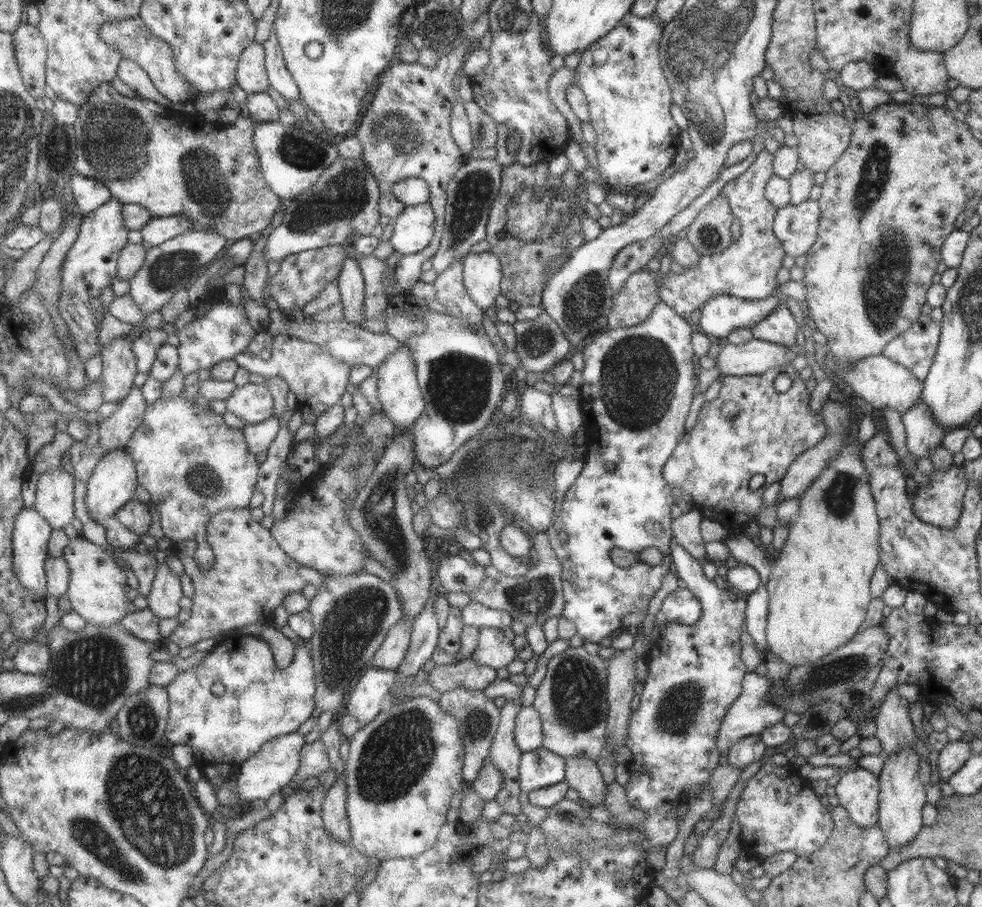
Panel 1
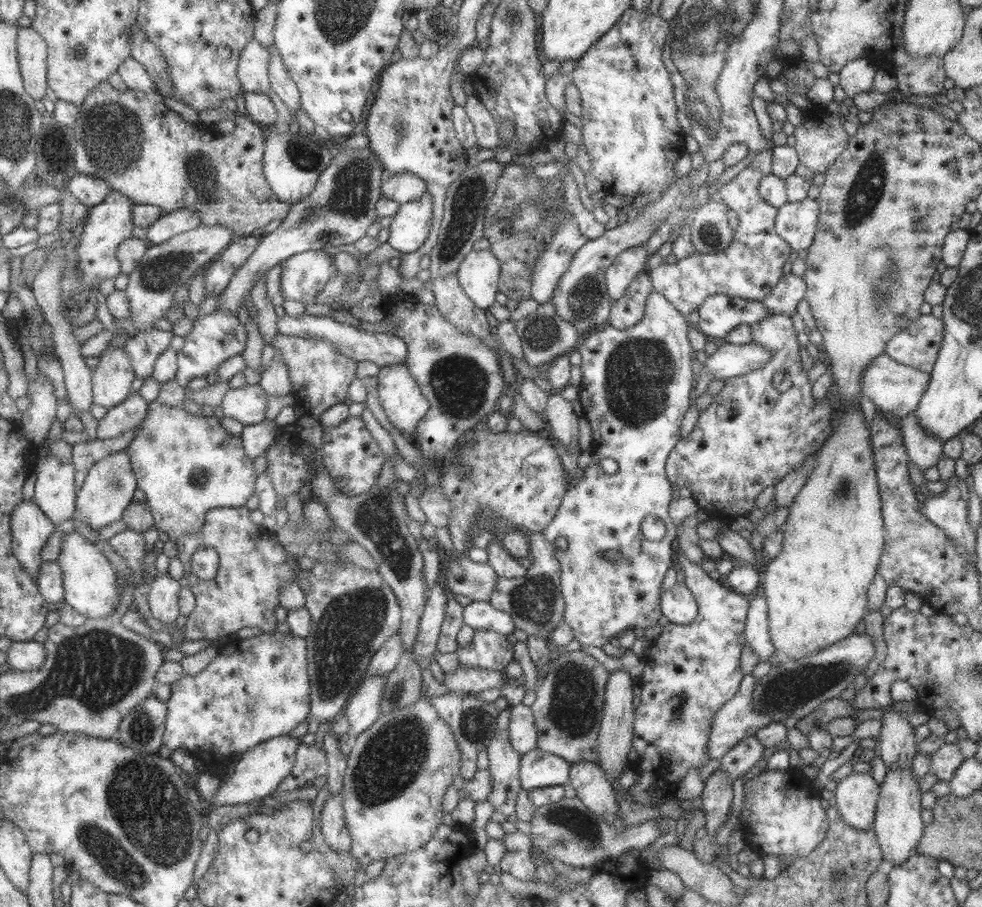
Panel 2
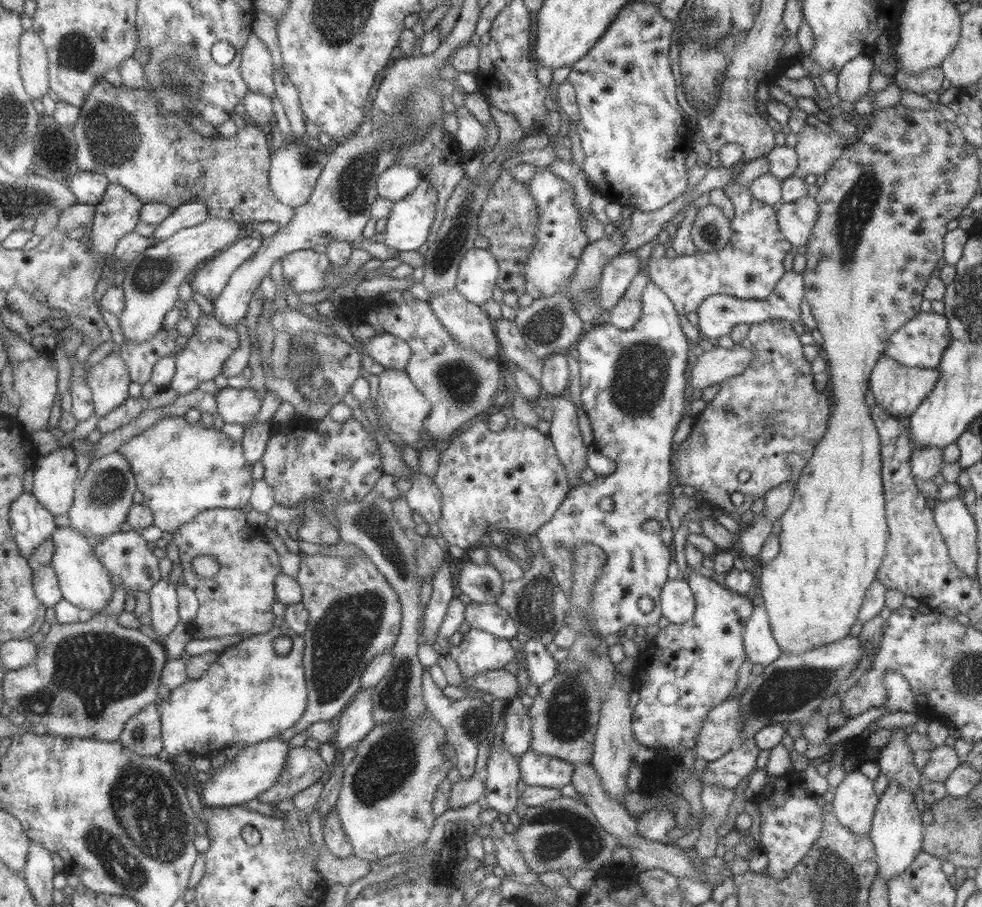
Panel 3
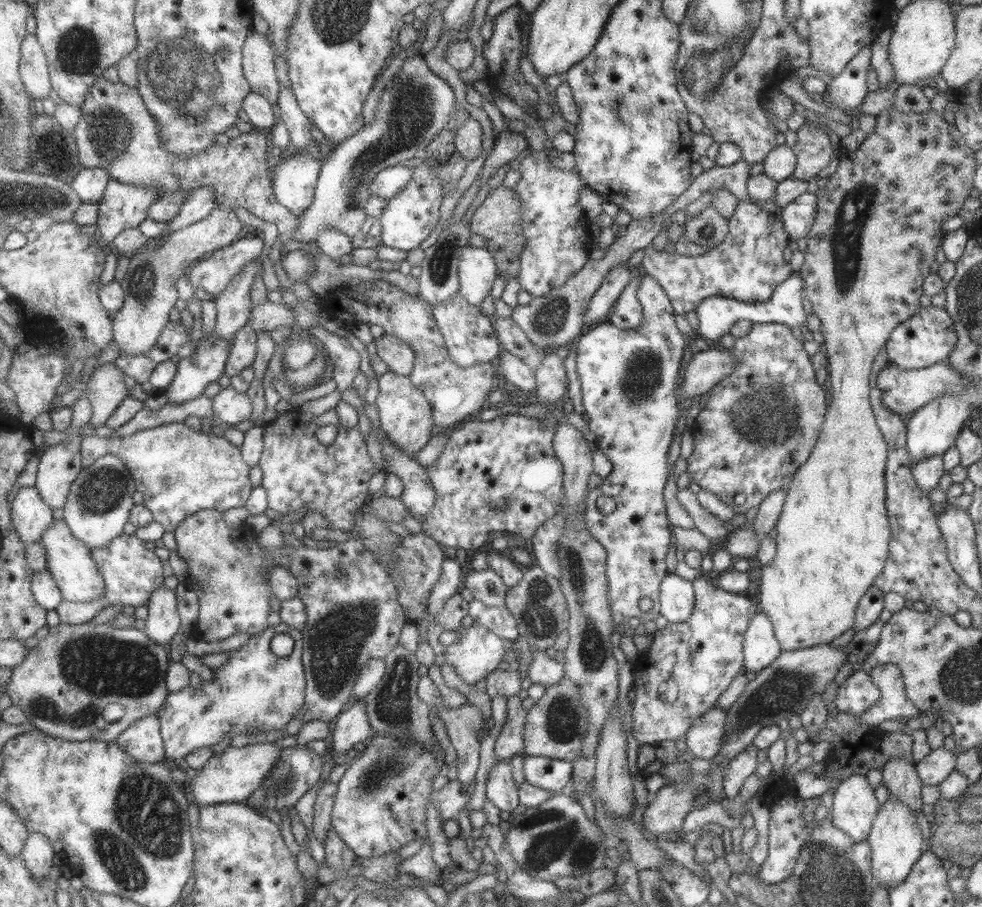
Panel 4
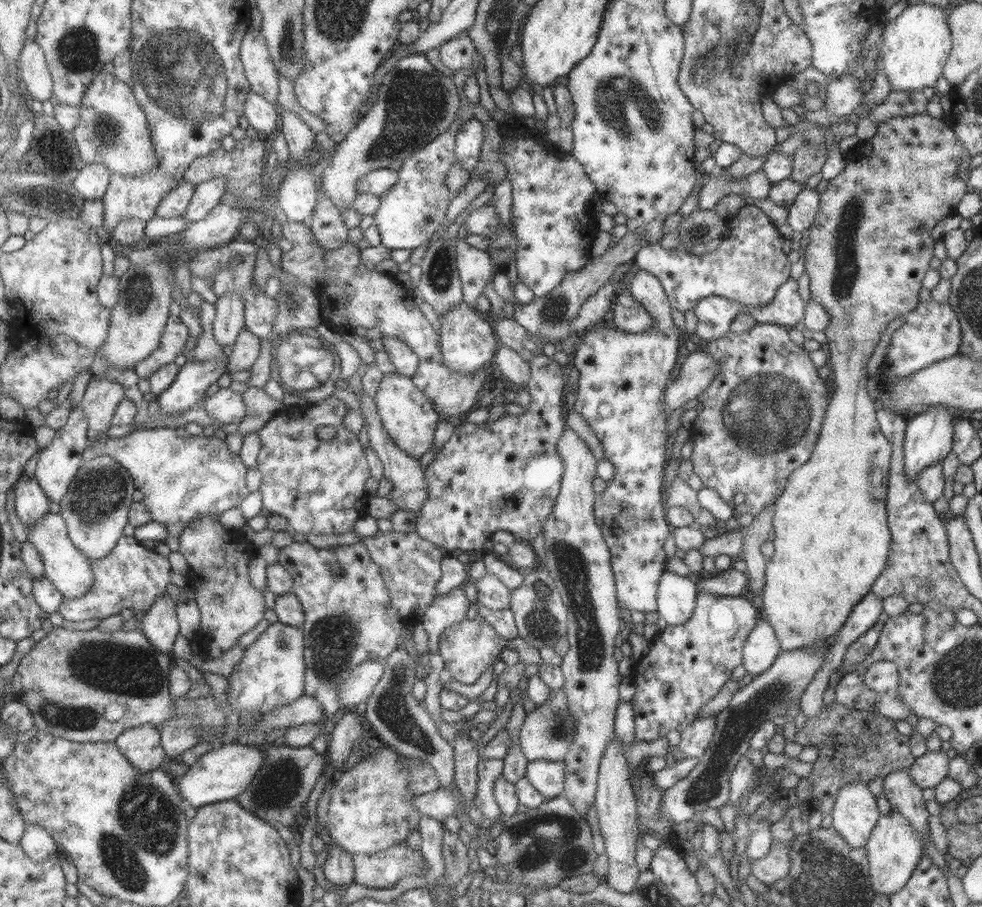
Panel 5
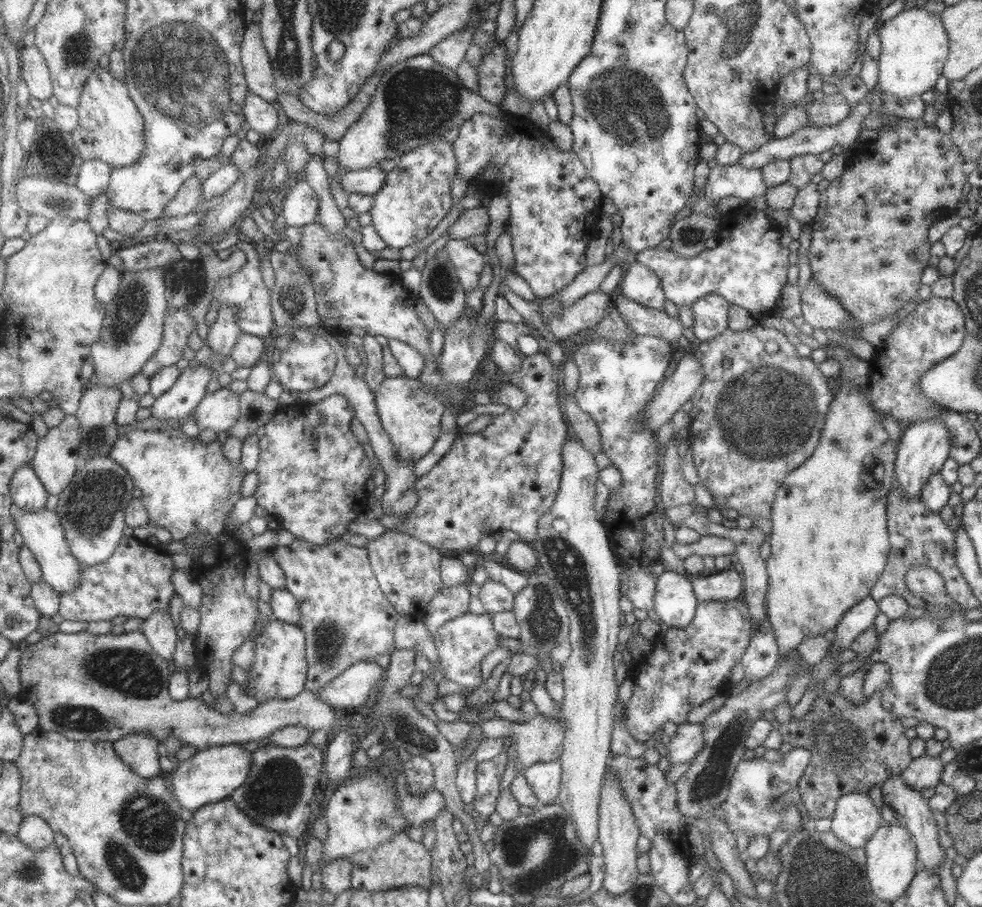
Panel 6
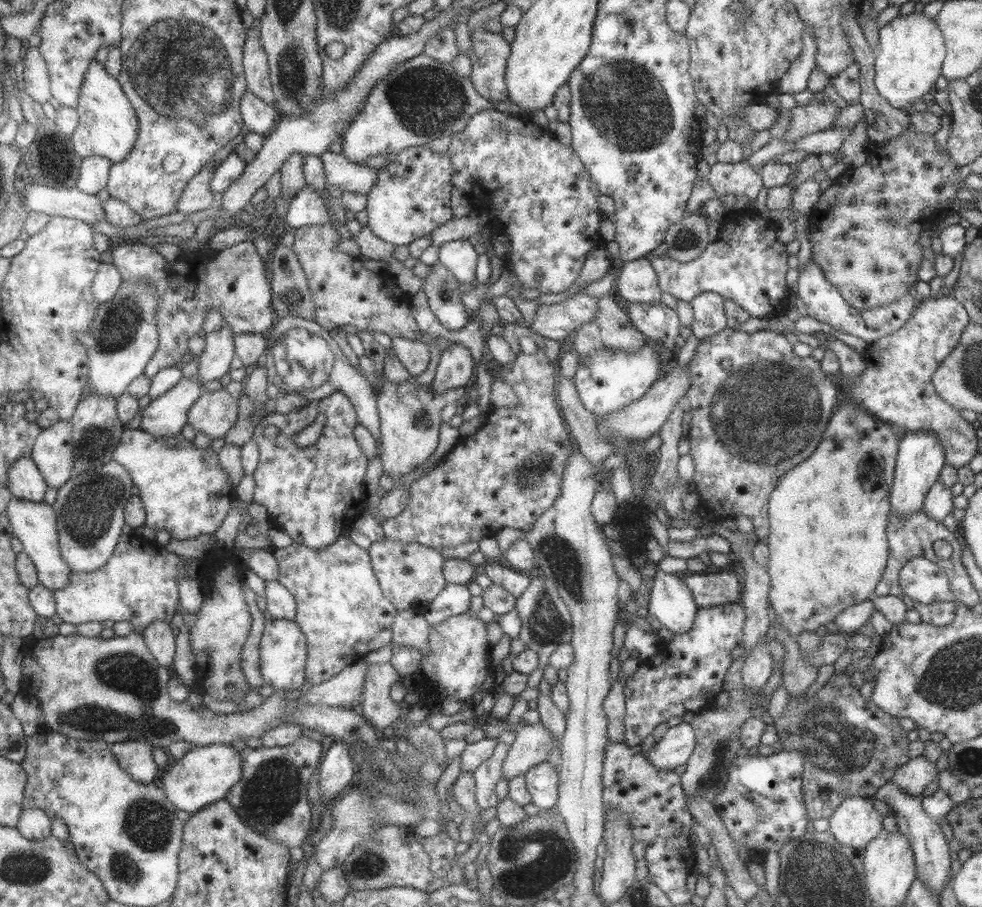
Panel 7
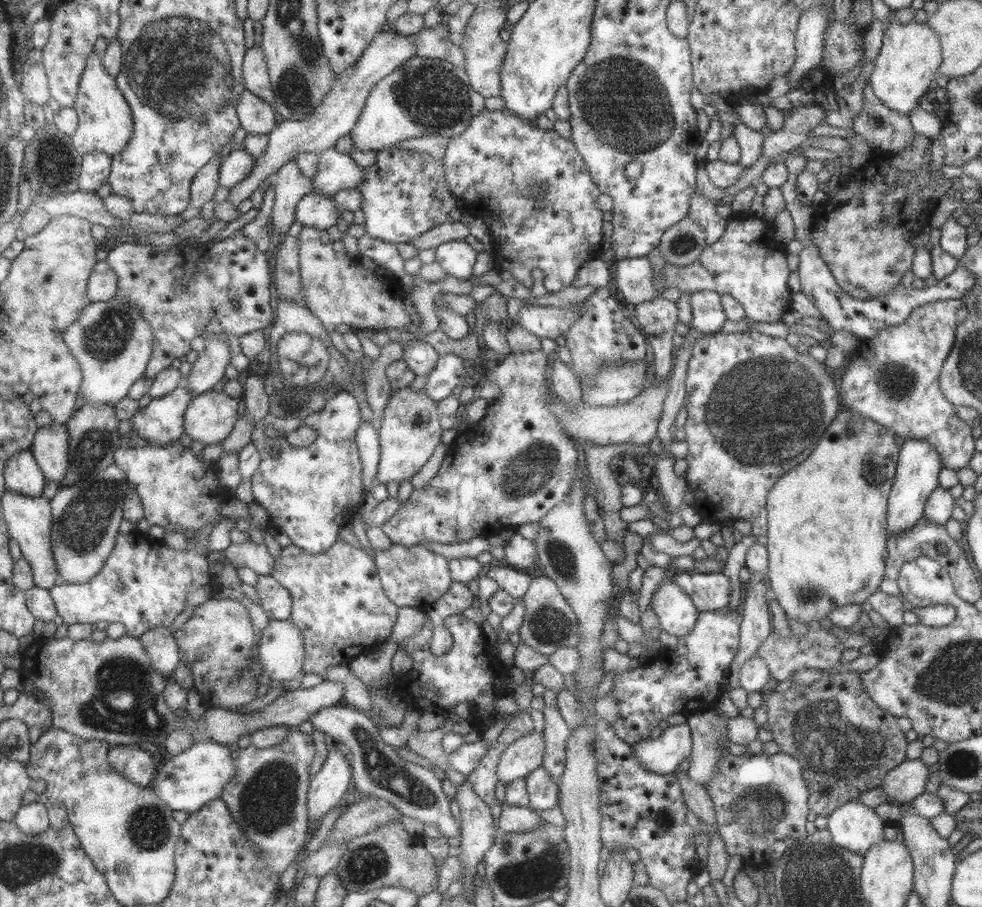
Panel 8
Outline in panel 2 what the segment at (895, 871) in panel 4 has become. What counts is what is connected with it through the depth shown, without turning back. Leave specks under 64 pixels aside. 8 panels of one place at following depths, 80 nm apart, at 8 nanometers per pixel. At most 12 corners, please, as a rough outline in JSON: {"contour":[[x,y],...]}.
{"contour":[[887,768],[873,834],[883,869],[901,866],[923,836],[918,778]]}

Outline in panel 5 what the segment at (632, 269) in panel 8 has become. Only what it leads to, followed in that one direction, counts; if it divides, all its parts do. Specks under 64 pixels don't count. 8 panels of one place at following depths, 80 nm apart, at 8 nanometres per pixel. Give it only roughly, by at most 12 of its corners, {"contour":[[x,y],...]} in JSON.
{"contour":[[655,331],[580,335],[573,412],[614,467],[593,499],[619,611],[655,613],[671,534],[663,397],[681,339]]}

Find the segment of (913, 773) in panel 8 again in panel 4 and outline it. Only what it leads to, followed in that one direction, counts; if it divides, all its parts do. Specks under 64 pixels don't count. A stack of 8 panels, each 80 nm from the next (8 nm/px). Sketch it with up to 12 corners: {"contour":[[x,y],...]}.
{"contour":[[931,749],[914,767],[923,785],[938,785],[955,769],[956,755]]}

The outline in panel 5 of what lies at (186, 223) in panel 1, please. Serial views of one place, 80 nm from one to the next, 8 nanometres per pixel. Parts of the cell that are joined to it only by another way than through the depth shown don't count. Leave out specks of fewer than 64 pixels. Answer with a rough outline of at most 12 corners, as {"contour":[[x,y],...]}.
{"contour":[[227,179],[196,186],[184,214],[194,223],[207,218],[225,198]]}

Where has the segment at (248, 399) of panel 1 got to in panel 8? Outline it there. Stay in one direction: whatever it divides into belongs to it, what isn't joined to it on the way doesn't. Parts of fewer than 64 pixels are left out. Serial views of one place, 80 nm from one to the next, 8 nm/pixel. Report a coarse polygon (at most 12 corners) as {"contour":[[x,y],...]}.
{"contour":[[224,391],[196,396],[186,434],[222,444],[239,422],[239,399]]}

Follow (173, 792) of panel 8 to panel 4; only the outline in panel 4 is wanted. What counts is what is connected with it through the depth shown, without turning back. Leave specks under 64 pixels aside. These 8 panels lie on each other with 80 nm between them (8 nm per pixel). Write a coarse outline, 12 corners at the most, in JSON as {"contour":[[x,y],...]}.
{"contour":[[227,747],[184,787],[199,806],[247,803],[282,747]]}

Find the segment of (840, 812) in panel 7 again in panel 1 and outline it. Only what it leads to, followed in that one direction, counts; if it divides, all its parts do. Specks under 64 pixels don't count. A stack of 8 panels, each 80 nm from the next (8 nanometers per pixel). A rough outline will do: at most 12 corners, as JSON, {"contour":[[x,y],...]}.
{"contour":[[845,770],[834,785],[855,826],[875,826],[878,780],[869,770]]}

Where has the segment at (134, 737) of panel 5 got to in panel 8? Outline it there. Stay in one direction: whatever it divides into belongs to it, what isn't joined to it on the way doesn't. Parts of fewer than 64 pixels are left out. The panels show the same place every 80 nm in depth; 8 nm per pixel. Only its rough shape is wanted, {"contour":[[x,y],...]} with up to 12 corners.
{"contour":[[112,745],[110,763],[151,786],[160,762],[138,745]]}

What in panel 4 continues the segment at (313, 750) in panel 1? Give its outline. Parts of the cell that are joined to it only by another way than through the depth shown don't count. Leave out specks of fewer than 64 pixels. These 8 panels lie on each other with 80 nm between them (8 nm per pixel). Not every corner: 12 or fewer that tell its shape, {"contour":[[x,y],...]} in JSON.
{"contour":[[282,748],[247,804],[279,812],[319,780],[321,756]]}

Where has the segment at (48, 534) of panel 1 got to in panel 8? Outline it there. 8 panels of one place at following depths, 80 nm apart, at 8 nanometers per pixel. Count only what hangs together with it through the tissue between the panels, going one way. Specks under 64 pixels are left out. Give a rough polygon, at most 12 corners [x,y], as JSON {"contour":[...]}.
{"contour":[[32,449],[10,458],[6,486],[37,498],[47,486]]}

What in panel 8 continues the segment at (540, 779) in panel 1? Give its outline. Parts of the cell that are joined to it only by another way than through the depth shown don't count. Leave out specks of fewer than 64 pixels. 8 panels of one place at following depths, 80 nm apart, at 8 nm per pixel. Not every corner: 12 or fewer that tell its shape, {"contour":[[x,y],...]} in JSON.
{"contour":[[541,765],[525,780],[529,807],[557,806],[558,785]]}

